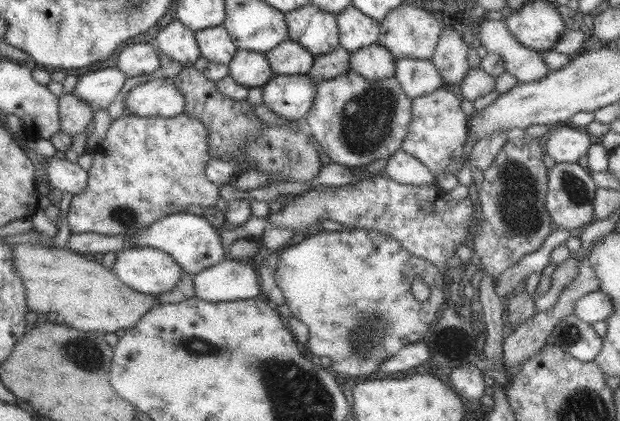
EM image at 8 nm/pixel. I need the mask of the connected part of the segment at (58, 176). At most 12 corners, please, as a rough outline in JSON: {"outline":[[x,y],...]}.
{"outline":[[46,157],[48,185],[71,195],[86,184],[76,161]]}

